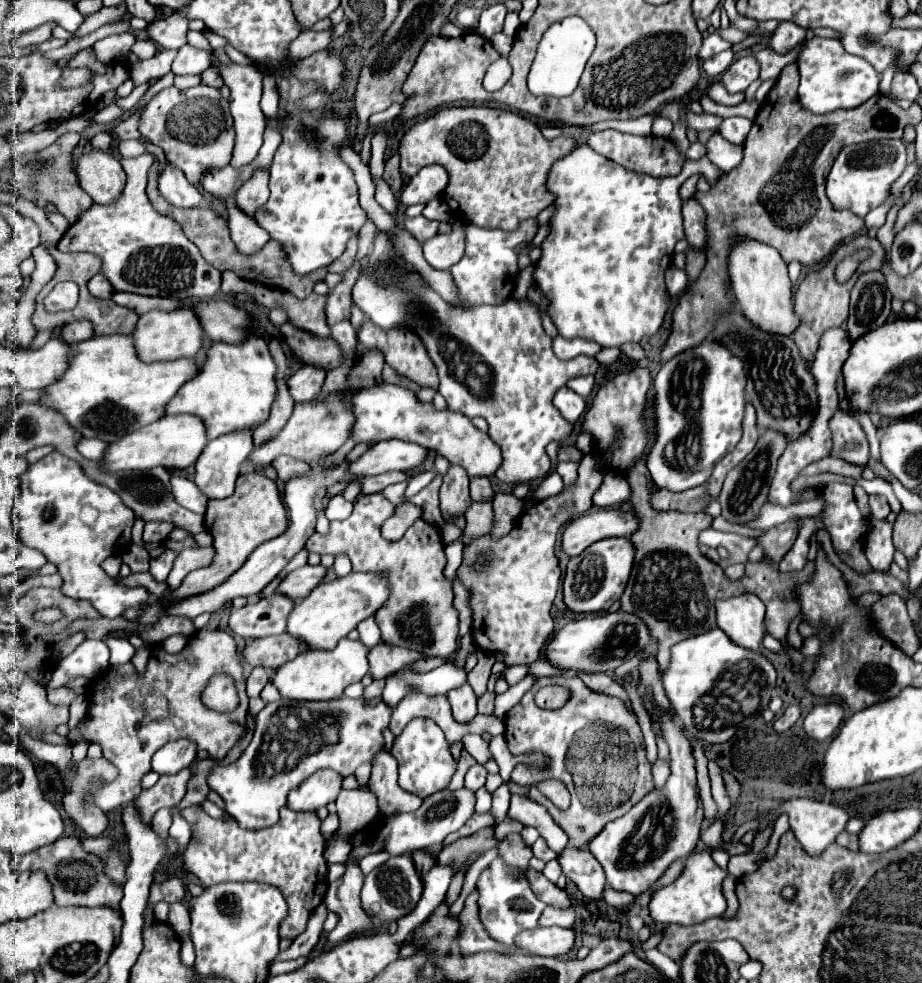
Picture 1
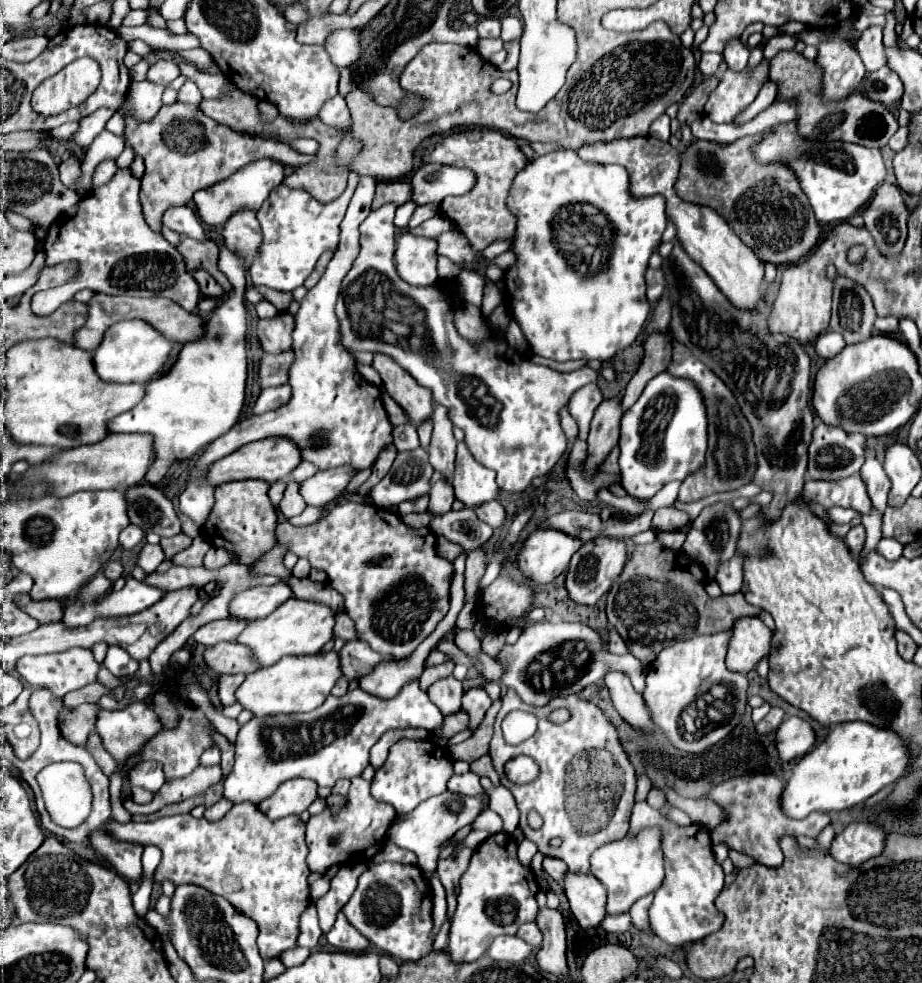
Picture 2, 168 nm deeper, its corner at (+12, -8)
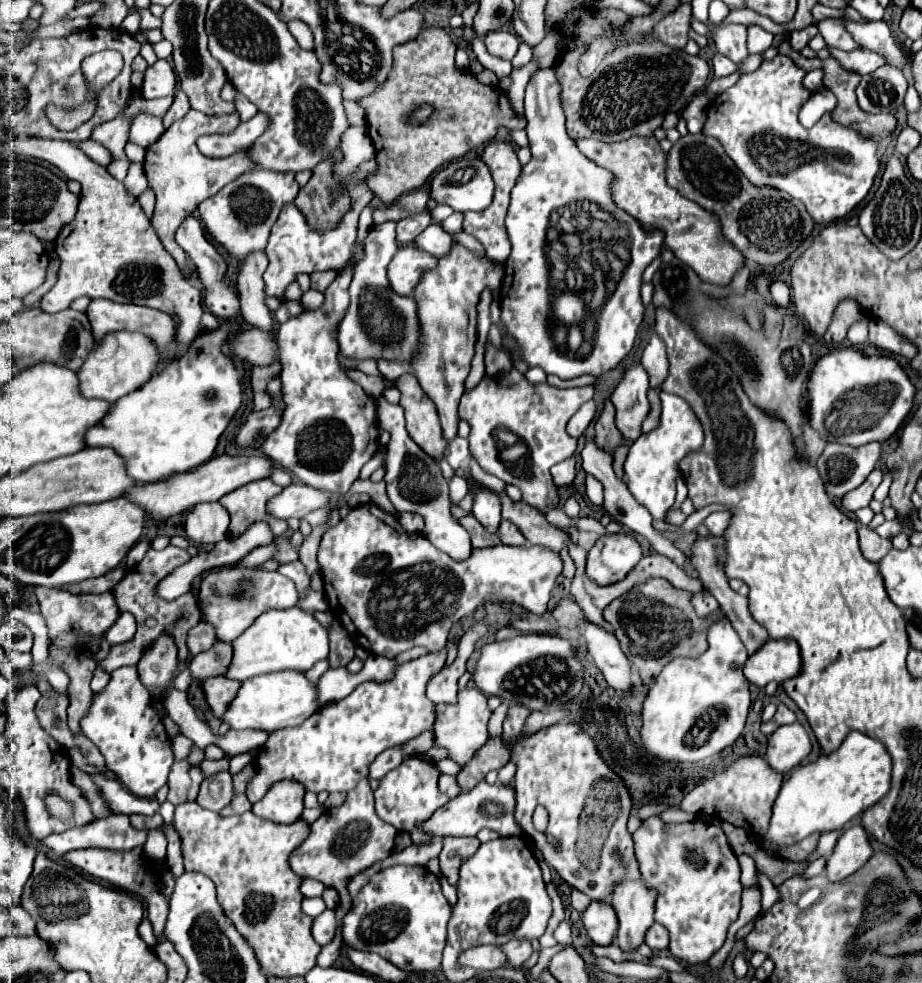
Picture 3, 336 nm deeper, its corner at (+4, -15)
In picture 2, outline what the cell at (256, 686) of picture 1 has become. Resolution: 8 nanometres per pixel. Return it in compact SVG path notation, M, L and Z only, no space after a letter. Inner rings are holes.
M233 674L233 676L221 676L219 678L219 698L223 702L223 706L231 706L237 702L235 698L235 690L241 686L241 682L245 680L245 674Z

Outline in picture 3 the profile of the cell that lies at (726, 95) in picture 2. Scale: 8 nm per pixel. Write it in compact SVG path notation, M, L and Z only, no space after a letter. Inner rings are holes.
M779 53L775 59L763 61L757 71L741 75L733 87L723 91L711 103L701 133L717 139L725 153L751 183L757 187L773 187L789 193L805 205L807 213L817 225L829 225L833 221L845 219L867 197L875 175L879 173L877 145L873 139L859 135L851 127L843 127L833 121L831 113L825 113L811 129L803 127L797 119L797 113L801 105L811 97L809 89L803 87L803 77L805 71L799 69L787 55Z

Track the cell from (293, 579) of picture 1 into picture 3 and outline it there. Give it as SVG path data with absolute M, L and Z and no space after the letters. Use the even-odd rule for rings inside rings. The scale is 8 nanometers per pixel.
M229 565L223 569L215 569L203 577L199 589L199 609L203 621L215 627L215 637L219 641L227 643L239 637L263 611L289 609L295 605L297 605L297 591L293 581L277 571L259 571L259 567ZM245 589L247 593L243 593Z

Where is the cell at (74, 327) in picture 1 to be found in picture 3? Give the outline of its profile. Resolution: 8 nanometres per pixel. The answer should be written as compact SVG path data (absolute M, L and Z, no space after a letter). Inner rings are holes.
M93 299L87 307L87 317L89 323L93 327L93 337L95 341L103 339L107 333L115 333L115 331L135 331L135 333L143 333L145 337L149 337L159 349L163 349L165 345L169 345L175 337L175 323L169 315L165 315L163 311L155 311L149 307L139 307L139 305L123 305L123 303L113 303L109 299Z

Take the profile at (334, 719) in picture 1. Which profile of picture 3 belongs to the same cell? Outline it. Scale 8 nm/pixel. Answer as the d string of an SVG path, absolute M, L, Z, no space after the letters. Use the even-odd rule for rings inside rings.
M447 649L411 659L399 665L391 679L365 681L357 685L349 697L319 707L299 727L273 731L255 757L259 775L253 775L247 785L249 801L257 803L267 793L267 787L279 779L303 781L303 787L315 793L351 791L359 779L367 777L369 763L381 751L403 745L433 727L433 703L427 699L425 687L427 679L445 665L445 659Z

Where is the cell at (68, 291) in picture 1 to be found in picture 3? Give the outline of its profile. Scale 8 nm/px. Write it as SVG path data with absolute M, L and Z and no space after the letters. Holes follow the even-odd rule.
M9 129L7 137L1 139L1 151L45 159L61 169L67 179L81 183L77 215L55 239L55 253L61 257L61 267L55 287L41 299L43 311L63 311L81 295L91 299L103 297L115 303L155 307L167 315L173 315L177 325L175 343L179 345L189 345L199 335L199 321L203 315L201 291L187 283L175 259L161 245L139 201L131 199L131 195L123 191L123 183L113 179L105 167L91 161L69 141L21 137Z

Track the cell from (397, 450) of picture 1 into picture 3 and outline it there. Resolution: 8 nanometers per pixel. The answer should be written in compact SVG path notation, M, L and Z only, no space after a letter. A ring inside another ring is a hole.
M293 483L267 501L267 517L281 521L291 517L301 519L325 505L329 505L329 491L319 491L315 487L307 487L305 483Z

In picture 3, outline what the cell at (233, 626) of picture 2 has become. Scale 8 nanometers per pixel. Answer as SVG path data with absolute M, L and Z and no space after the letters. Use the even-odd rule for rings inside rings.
M201 621L195 627L191 627L191 631L187 633L187 649L191 655L197 655L199 651L207 651L207 647L211 647L213 643L217 643L217 639L209 623Z

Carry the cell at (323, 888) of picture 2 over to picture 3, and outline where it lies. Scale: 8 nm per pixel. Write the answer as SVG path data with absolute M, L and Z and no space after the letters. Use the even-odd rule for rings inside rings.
M321 897L303 899L301 909L303 909L303 913L305 913L305 915L309 915L309 917L313 917L313 919L315 919L319 913L323 913L323 911L325 911L325 903L323 903L323 899L321 899Z

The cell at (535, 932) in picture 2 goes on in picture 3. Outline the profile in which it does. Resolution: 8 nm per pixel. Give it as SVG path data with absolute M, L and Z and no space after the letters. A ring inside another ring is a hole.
M523 939L521 941L507 941L505 945L501 945L501 949L507 957L509 967L521 967L527 961L527 957L533 953L531 943L527 943Z

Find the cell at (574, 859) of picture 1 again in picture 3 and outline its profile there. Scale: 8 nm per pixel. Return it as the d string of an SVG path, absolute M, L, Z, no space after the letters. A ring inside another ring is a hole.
M591 903L583 913L583 925L595 945L611 945L617 935L617 913L609 903Z

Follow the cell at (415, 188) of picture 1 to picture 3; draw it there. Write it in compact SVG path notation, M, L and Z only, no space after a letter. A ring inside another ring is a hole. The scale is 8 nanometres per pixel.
M469 155L469 161L465 157L455 159L449 165L445 165L431 179L431 199L435 199L437 203L445 203L445 205L449 205L449 207L453 207L455 211L461 211L461 213L487 209L493 201L493 189L495 189L495 185L493 185L491 171L479 155Z

